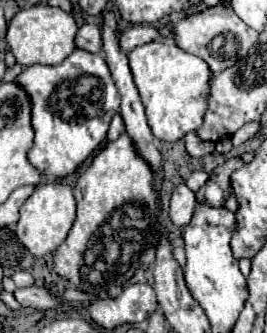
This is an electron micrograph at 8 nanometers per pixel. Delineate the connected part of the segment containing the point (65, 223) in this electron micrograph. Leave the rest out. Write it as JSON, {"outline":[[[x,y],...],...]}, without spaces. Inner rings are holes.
{"outline":[[[54,181],[54,183],[42,183],[34,189],[34,193],[26,199],[26,203],[20,207],[20,221],[16,227],[16,235],[20,243],[34,255],[34,257],[44,257],[46,253],[54,253],[58,245],[66,239],[66,235],[72,229],[76,217],[76,203],[72,195],[72,187]]]}

